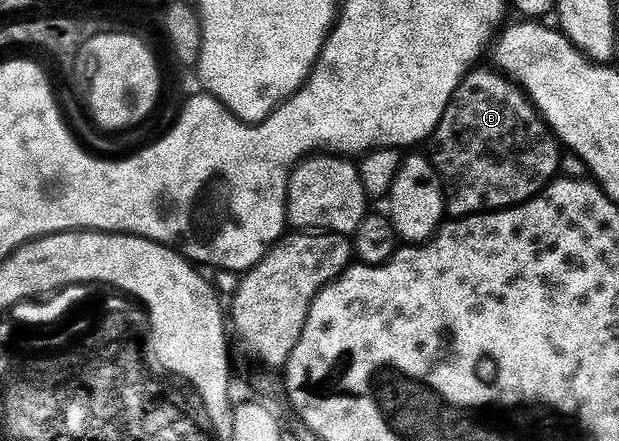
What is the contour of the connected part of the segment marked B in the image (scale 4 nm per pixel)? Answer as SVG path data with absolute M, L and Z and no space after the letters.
M473 69L464 76L430 140L432 166L446 188L446 211L452 217L503 211L505 207L525 203L557 178L556 170L560 167L561 144L540 112L532 106L532 100L507 78L491 70L480 70Z

